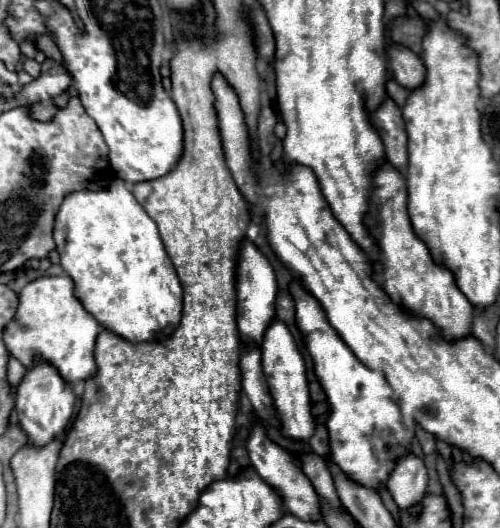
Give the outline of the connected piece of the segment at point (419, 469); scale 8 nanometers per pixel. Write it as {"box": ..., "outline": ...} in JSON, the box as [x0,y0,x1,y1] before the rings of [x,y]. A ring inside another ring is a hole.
{"box":[387,454,427,508],"outline":[[[405,454],[395,460],[395,466],[387,478],[387,488],[399,508],[411,508],[415,500],[421,500],[427,490],[427,468],[415,454]]]}

